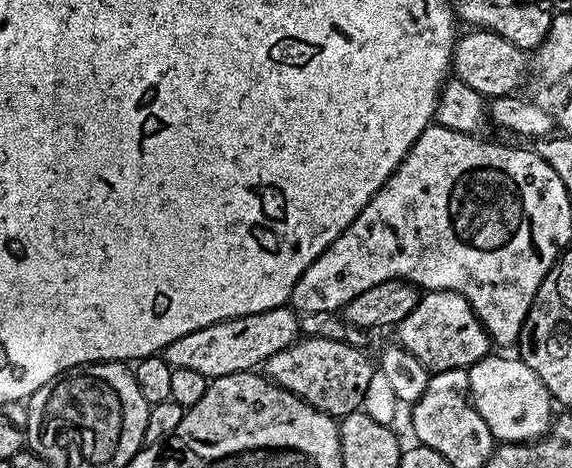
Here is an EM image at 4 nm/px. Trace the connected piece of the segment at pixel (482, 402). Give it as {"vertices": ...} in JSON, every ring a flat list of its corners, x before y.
{"vertices":[[489,354,468,369,468,394,472,405,490,426,493,441,522,444,540,439,554,423,554,401,542,378,530,370,519,358,511,360,508,354]]}

